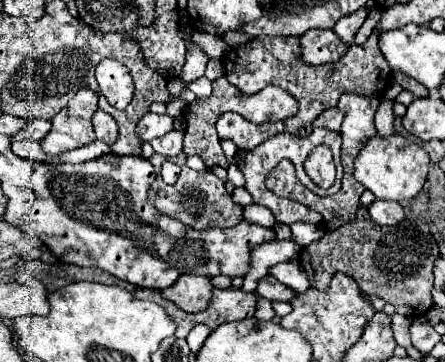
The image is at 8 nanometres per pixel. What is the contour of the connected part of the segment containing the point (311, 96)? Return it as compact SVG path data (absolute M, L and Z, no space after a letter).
M373 32L363 46L355 46L355 44L349 46L349 50L345 52L345 56L339 62L321 64L321 66L305 66L301 62L299 38L257 36L251 42L229 50L223 56L223 62L225 62L225 70L227 70L225 76L232 85L241 92L252 95L265 87L262 84L277 84L297 100L299 112L291 118L285 118L279 122L265 122L265 124L253 124L239 114L223 114L217 120L219 136L231 138L237 144L237 148L251 150L251 148L259 146L261 142L265 142L267 138L275 136L277 132L279 134L281 132L297 134L299 128L311 124L323 110L335 108L337 100L343 92L355 92L355 94L363 94L363 96L369 96L369 94L383 96L383 92L387 90L387 86L391 82L391 68L387 68L385 56L381 54L381 50L377 46L377 36L379 36L379 32Z

